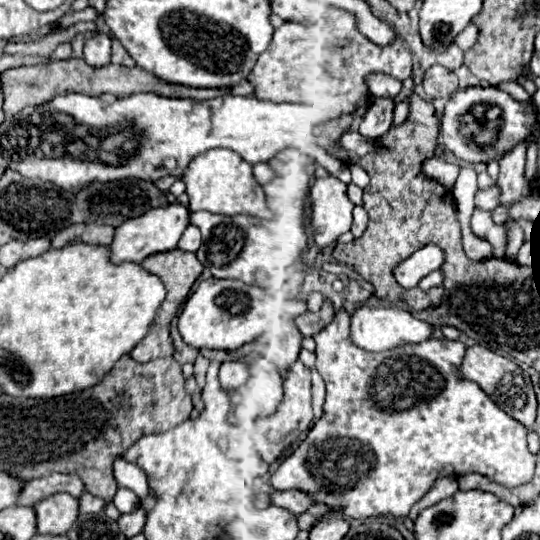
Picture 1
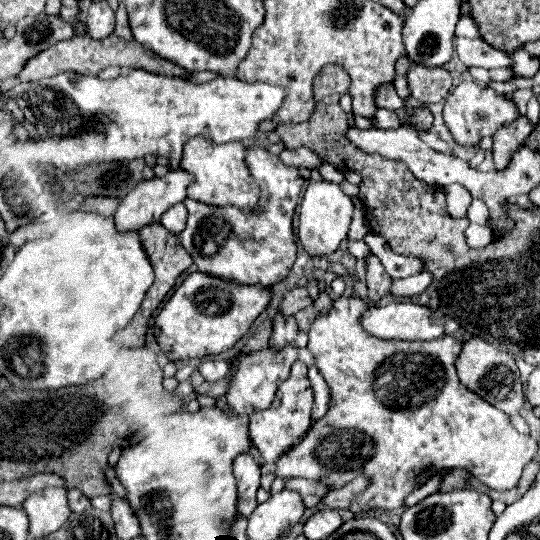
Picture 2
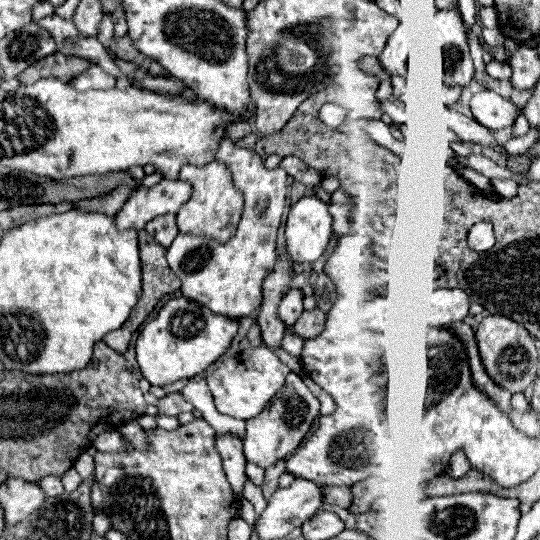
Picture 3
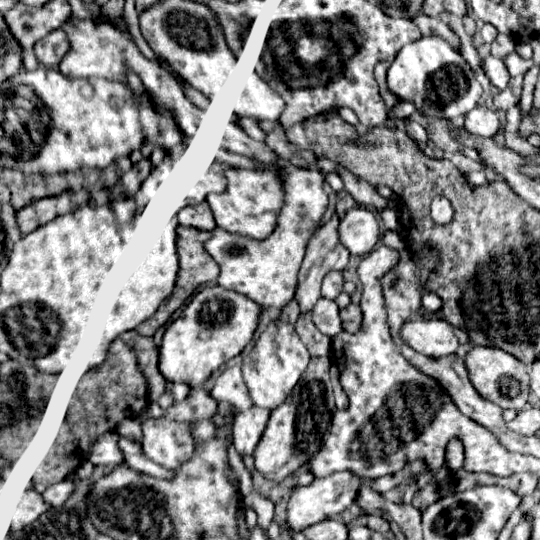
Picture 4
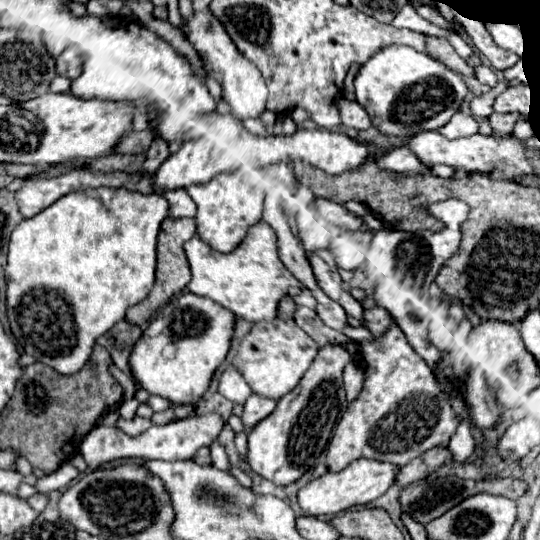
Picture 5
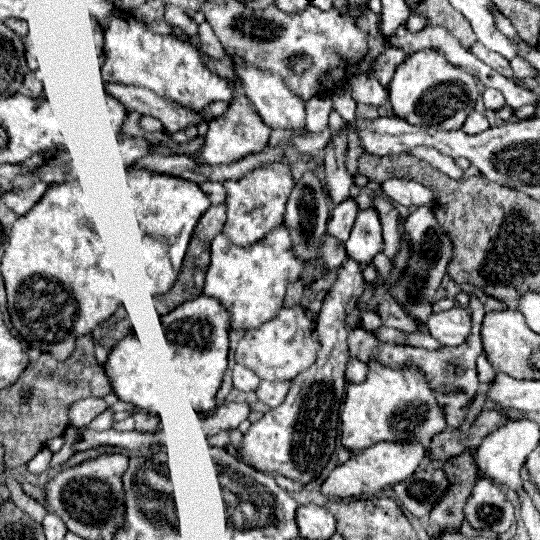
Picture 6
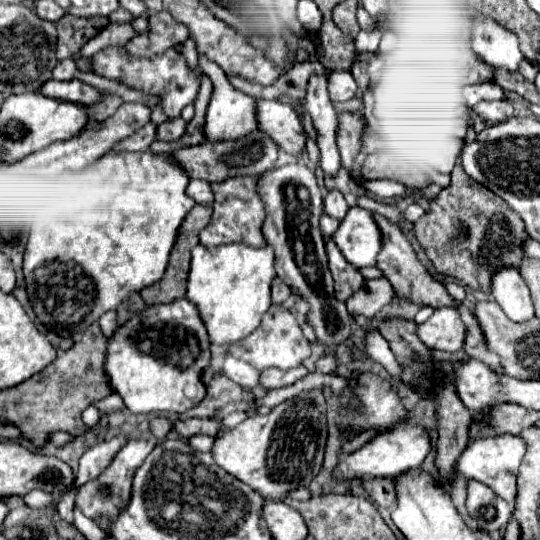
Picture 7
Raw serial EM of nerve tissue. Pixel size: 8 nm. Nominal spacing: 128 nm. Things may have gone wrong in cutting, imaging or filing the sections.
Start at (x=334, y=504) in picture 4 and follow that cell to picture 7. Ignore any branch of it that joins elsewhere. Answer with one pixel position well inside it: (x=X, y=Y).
(x=387, y=456)

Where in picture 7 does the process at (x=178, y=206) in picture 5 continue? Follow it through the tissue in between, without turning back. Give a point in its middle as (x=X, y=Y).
(x=200, y=190)

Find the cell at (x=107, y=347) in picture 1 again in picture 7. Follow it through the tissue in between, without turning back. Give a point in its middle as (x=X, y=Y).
(x=104, y=233)

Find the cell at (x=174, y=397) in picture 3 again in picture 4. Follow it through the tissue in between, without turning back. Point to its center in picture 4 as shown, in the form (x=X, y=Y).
(x=198, y=406)

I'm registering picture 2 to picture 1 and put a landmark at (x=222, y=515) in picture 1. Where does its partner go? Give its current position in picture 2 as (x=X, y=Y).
(x=220, y=500)

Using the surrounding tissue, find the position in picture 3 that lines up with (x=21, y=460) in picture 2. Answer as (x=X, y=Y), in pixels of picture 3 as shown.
(x=4, y=448)

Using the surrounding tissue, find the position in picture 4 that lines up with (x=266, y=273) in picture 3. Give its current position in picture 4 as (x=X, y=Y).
(x=305, y=265)

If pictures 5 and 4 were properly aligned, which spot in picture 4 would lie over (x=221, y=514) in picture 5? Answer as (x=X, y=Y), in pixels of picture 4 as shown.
(x=218, y=521)

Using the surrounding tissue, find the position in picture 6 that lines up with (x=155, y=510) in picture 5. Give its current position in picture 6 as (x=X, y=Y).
(x=128, y=510)

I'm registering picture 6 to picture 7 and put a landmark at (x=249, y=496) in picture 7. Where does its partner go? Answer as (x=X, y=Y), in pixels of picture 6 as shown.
(x=268, y=492)

